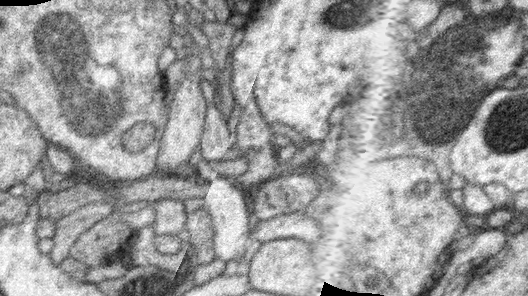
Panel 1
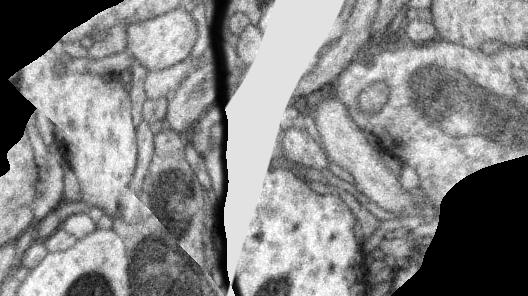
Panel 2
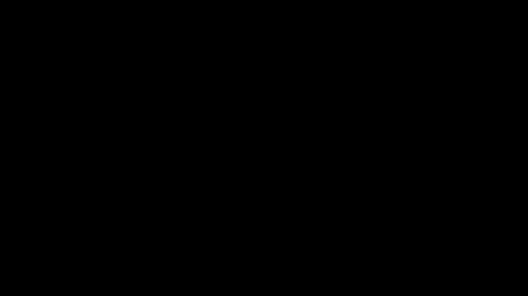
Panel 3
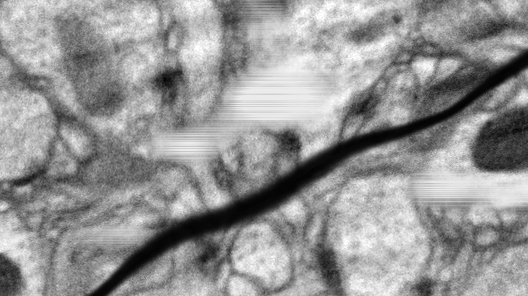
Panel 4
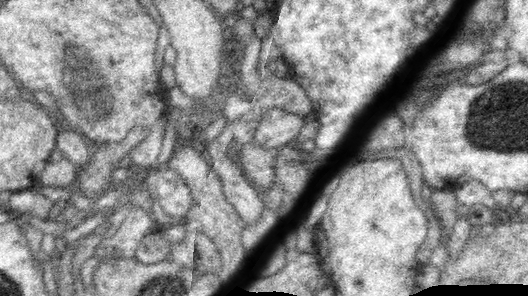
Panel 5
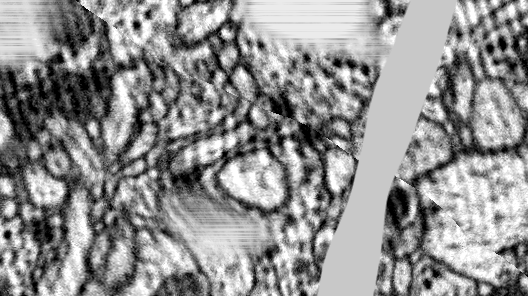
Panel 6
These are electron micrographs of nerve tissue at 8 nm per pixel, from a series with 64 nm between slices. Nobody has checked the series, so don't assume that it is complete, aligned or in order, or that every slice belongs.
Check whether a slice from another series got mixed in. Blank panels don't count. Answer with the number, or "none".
6

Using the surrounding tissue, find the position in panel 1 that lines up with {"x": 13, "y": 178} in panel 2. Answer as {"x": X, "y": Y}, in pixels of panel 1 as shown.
{"x": 498, "y": 278}

